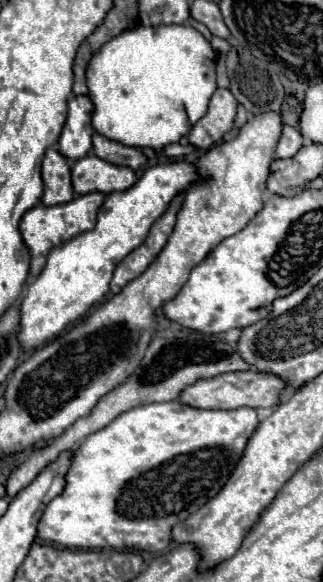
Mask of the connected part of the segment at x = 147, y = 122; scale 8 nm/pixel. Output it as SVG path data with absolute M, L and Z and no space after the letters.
M140 25L132 31L120 33L116 39L108 41L88 65L88 97L96 107L92 125L100 135L108 135L108 139L128 143L130 147L160 149L164 145L178 143L180 137L190 131L190 123L196 123L196 119L200 119L208 109L208 101L217 88L216 59L218 53L190 25Z

